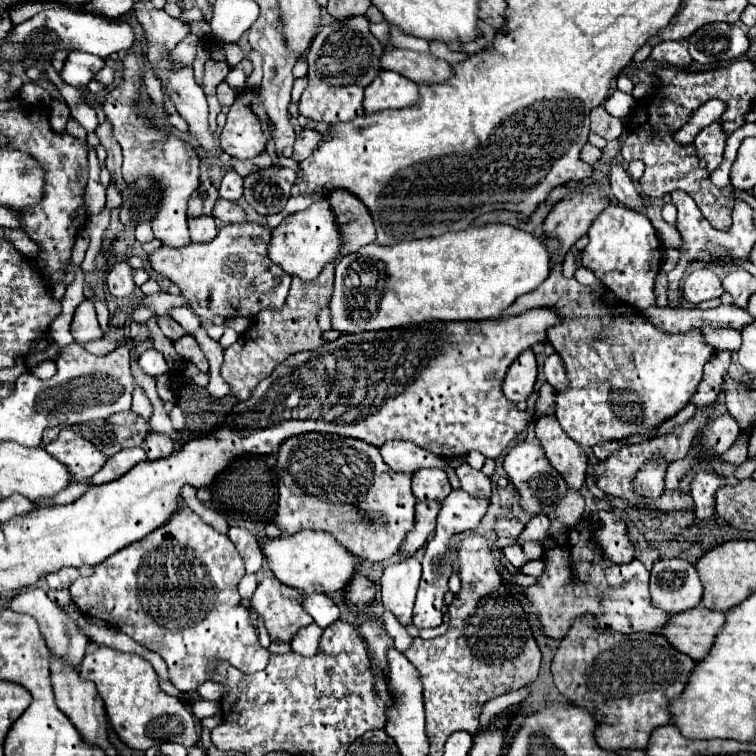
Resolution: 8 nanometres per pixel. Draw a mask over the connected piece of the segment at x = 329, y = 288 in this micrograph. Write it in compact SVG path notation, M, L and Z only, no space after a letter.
M327 265L321 275L313 281L301 281L293 277L291 291L287 303L279 311L263 311L253 319L253 325L239 335L239 339L227 347L225 361L221 365L221 377L231 385L231 395L245 401L251 397L251 391L265 379L269 373L283 363L287 357L299 351L309 351L325 345L323 331L317 323L317 315L321 307L329 305L329 297L333 297L333 273L335 265Z

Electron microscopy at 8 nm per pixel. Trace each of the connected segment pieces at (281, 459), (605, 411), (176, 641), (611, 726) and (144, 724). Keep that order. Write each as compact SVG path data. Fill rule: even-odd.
M303 433L303 437L289 437L289 441L283 441L281 443L281 449L277 453L277 475L283 479L285 487L291 491L291 495L287 497L279 497L279 505L277 505L277 511L273 515L273 523L287 535L287 533L297 533L301 529L323 529L323 531L329 531L335 535L335 539L345 545L351 553L355 553L357 557L361 559L367 559L367 561L383 561L383 559L389 559L393 553L399 551L401 547L401 541L407 537L409 529L413 529L413 523L415 523L415 495L411 493L411 475L405 475L405 473L395 473L393 469L389 469L385 465L385 461L381 459L381 453L377 447L365 443L365 441L357 441L357 439L351 439L351 437L337 437L337 435L331 435L331 433Z
M557 237L545 241L553 257L551 275L539 289L521 295L501 317L535 307L555 307L559 311L559 325L547 333L565 363L569 379L567 389L555 393L557 421L581 447L653 431L689 403L703 379L703 365L713 357L715 349L705 343L701 329L673 335L643 321L635 307L603 305L593 293L603 293L605 287L585 287L575 277L565 277L559 263L561 243Z
M181 503L179 513L173 513L171 521L161 525L161 529L119 549L101 565L95 565L93 575L79 577L69 591L73 603L85 615L107 621L143 647L159 653L169 667L171 683L179 691L191 691L211 679L219 661L227 661L243 673L263 671L269 661L269 651L259 645L257 633L249 621L249 609L241 605L237 593L237 583L243 575L245 567L241 555L229 537L213 531L199 515Z
M593 615L577 617L573 621L569 633L561 639L561 645L559 645L559 649L553 657L553 663L551 663L553 681L559 689L559 693L563 697L567 697L567 701L581 705L593 713L595 721L599 723L595 737L601 747L605 747L605 749L607 747L609 749L645 749L651 731L655 727L667 725L671 721L669 699L671 697L677 699L683 693L697 663L689 655L673 649L673 645L663 635L655 635L655 633L631 633L631 635L603 633L587 621L597 621L597 619Z
M93 645L93 649L85 653L79 669L85 679L97 685L97 691L105 703L105 711L109 715L115 733L129 747L149 749L165 741L181 743L185 747L197 745L199 735L193 713L189 713L189 709L181 699L167 695L159 687L159 677L153 665L141 655Z

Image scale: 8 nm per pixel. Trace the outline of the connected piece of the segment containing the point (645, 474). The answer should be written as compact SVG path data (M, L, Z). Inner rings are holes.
M655 461L647 463L645 469L641 469L635 477L637 493L641 493L645 497L651 497L651 499L659 497L661 491L665 489L665 483L663 483L665 469L667 469L667 465L657 465Z

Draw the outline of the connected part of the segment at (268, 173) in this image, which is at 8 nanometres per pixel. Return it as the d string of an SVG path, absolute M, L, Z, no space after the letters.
M267 167L245 177L245 199L261 215L279 213L291 197L295 171L283 167Z

